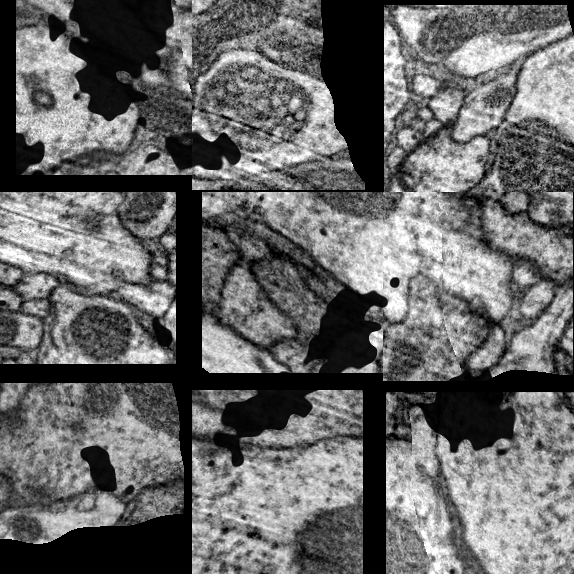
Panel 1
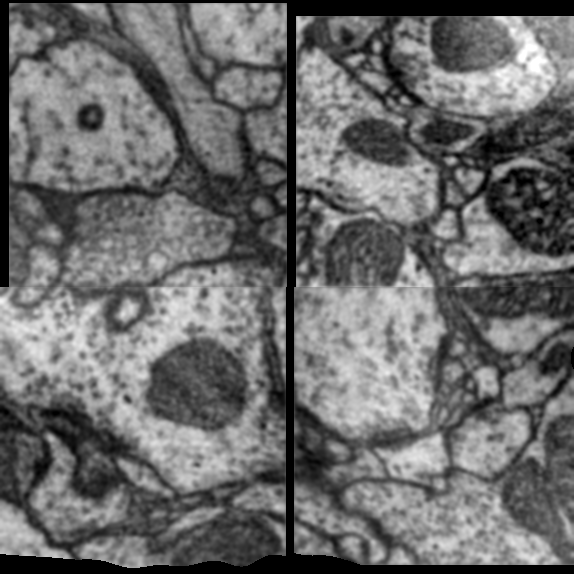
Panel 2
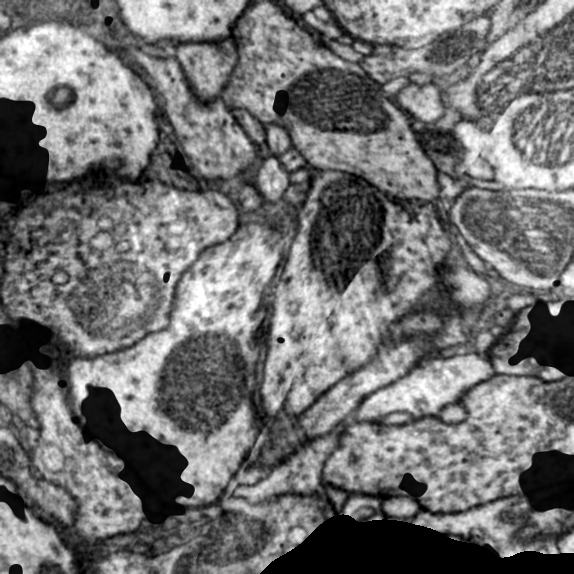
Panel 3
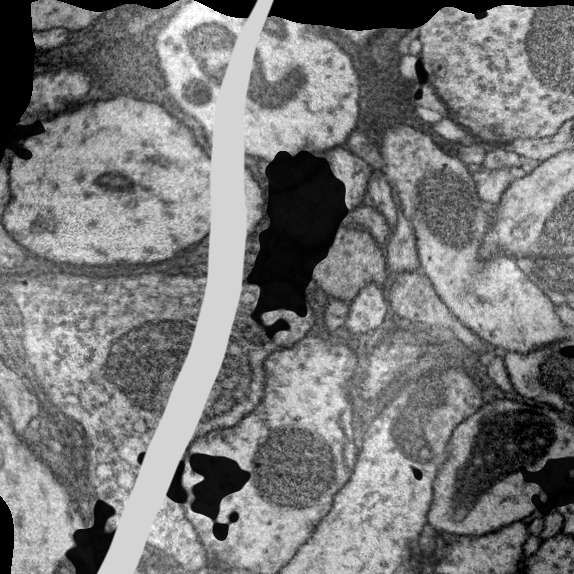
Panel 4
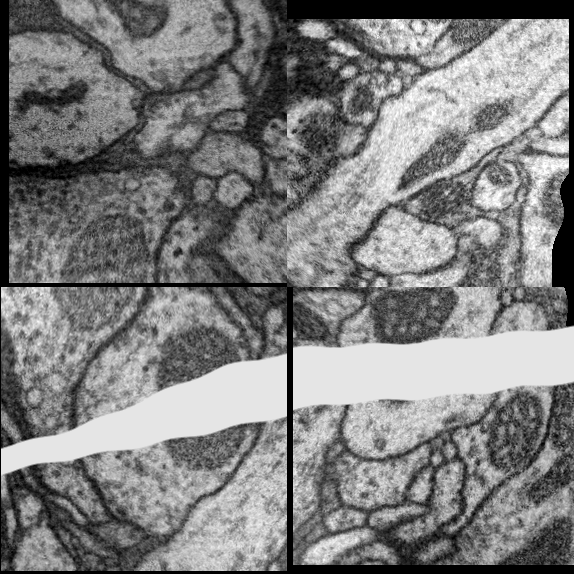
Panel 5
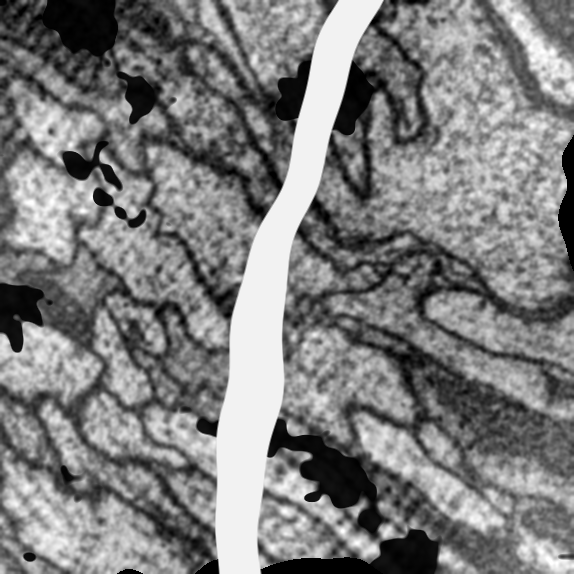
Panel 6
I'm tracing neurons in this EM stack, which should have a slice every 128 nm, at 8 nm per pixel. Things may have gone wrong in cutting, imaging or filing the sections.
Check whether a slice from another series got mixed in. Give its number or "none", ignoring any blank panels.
6

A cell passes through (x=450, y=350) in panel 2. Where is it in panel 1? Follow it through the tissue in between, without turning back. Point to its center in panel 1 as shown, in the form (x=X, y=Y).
(x=428, y=88)

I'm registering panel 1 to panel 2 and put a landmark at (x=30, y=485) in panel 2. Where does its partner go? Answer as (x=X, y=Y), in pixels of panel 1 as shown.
(x=215, y=273)

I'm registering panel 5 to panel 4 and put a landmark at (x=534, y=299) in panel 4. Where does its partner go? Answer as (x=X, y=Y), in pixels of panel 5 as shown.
(x=413, y=225)

